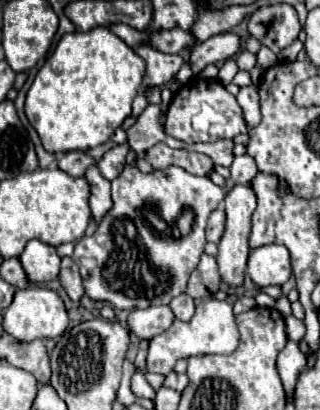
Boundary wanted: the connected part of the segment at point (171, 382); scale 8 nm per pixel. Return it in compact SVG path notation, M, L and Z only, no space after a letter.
M169 372L165 376L165 382L163 382L167 388L173 388L177 392L183 392L183 388L187 386L187 374L177 374L177 372Z

